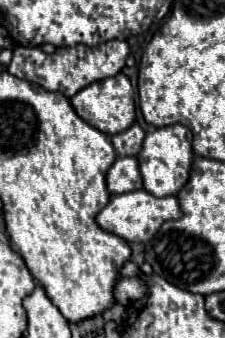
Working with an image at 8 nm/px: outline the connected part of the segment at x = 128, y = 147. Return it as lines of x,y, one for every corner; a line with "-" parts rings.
134,123
132,127
128,127
126,131
122,131
118,135
112,135
112,145
120,157
124,157
124,155
136,157
142,149
142,141
144,141
144,131
138,123

